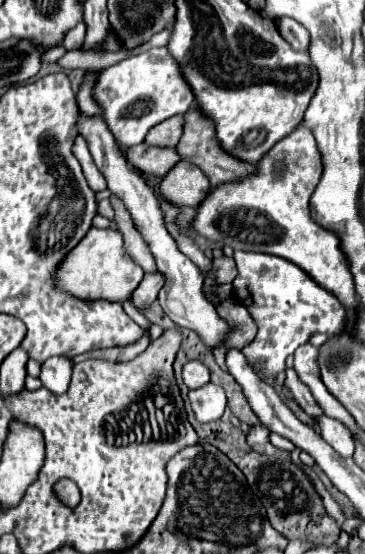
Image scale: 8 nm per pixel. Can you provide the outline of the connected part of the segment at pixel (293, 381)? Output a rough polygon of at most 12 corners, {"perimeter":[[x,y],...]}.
{"perimeter":[[294,368],[286,370],[288,390],[308,416],[322,416],[320,404]]}

